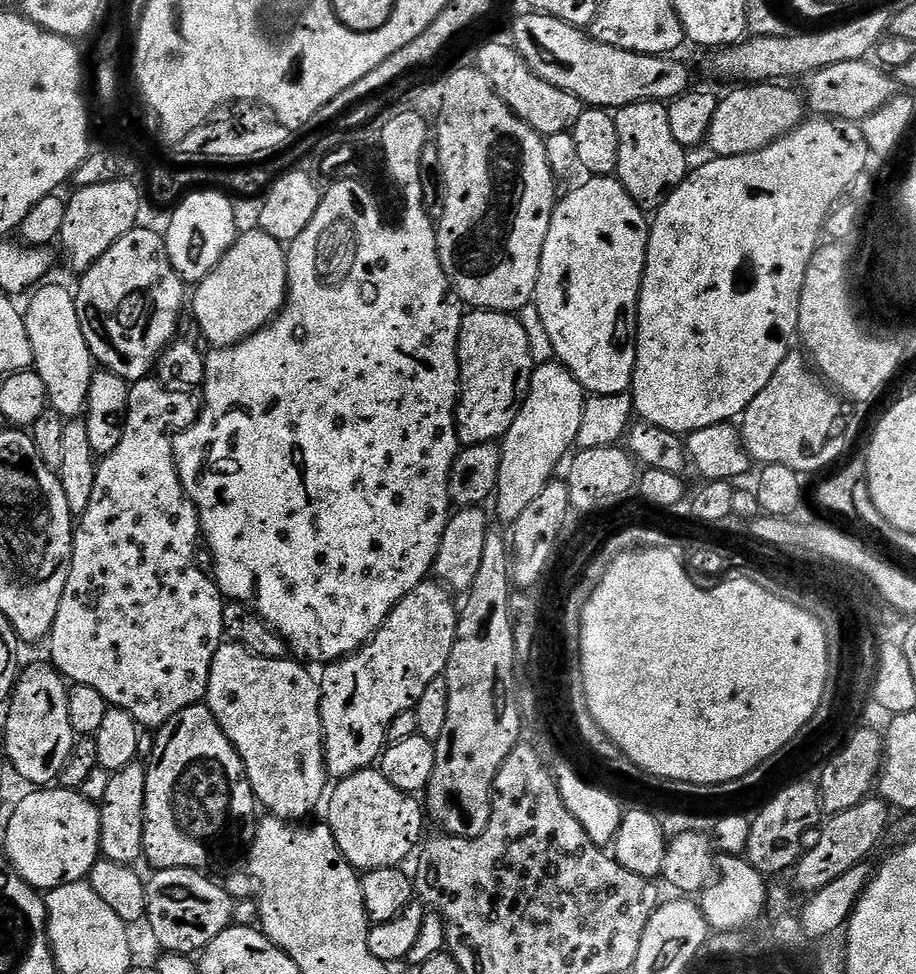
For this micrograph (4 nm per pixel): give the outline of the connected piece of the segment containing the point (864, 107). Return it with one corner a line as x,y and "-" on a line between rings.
867,59
838,62
838,66
826,66
822,70
813,72
803,81
803,84
802,96
806,101
809,113
820,118
853,122
863,122
866,117
880,109
894,95
894,82
891,75

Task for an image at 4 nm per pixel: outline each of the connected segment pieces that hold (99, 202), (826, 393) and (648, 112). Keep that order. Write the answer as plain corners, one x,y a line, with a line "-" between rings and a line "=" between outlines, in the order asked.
125,178
114,182
102,182
98,186
76,188
73,191
73,196
67,197
58,244
64,247
64,256
68,259
69,266
76,271
76,274
83,274
87,268
94,266
94,262
98,262
98,258
102,258
102,254
106,254
106,250
110,250
110,246
114,246
114,242
118,242
118,238
122,238
122,234
126,234
132,228
137,227
139,220
136,219
140,216
140,196
142,200
142,192
141,189
139,192
130,180
=
789,351
782,366
774,370
774,378
770,378
770,382
766,382
766,390
762,390
762,394
758,394
754,402
750,402
738,427
740,436
744,439
744,449
757,465
790,466
798,473
807,474
834,463
855,442
856,435
860,432
860,424
854,413
844,409
845,401
813,371
809,361
797,352
=
655,100
638,102
615,113
618,156
615,175
630,198
641,206
656,206
683,182
690,171
689,153
670,130
667,107

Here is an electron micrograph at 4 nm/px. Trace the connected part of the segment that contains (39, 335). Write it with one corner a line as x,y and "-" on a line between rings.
60,284
37,287
31,293
32,301
22,315
26,334
30,334
30,346
34,350
34,371
46,386
51,411
65,418
76,418
87,409
94,361
90,346
86,346
86,334
82,334
82,322
78,322
76,297
73,289

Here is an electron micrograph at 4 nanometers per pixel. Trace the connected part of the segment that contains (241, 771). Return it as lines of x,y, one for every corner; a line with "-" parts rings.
201,702
199,704
195,704
194,706
186,706
186,710
178,710
178,714
174,714
174,718
170,718
167,722
162,725
162,727
155,729
156,741
154,742
154,750
152,751
152,755
150,759
147,761
146,767
148,773
146,774
146,810
144,811
144,856
146,860
149,860
153,865
151,866
153,869
159,870
162,868
195,868
197,870
212,870
208,868
224,868
227,869
229,866
227,864
232,864
236,859
241,859
242,853
251,845
252,843
252,833
258,823
258,815
256,816
256,812
258,813
258,805
256,802
256,796
252,793
252,787
250,786
250,782
246,778
246,770
244,769
244,763
242,762
242,758
236,751
234,750
234,746
230,742
230,738
226,738
226,734
222,730
222,726
218,726
218,722
214,718
214,714
211,710
208,709
207,703

